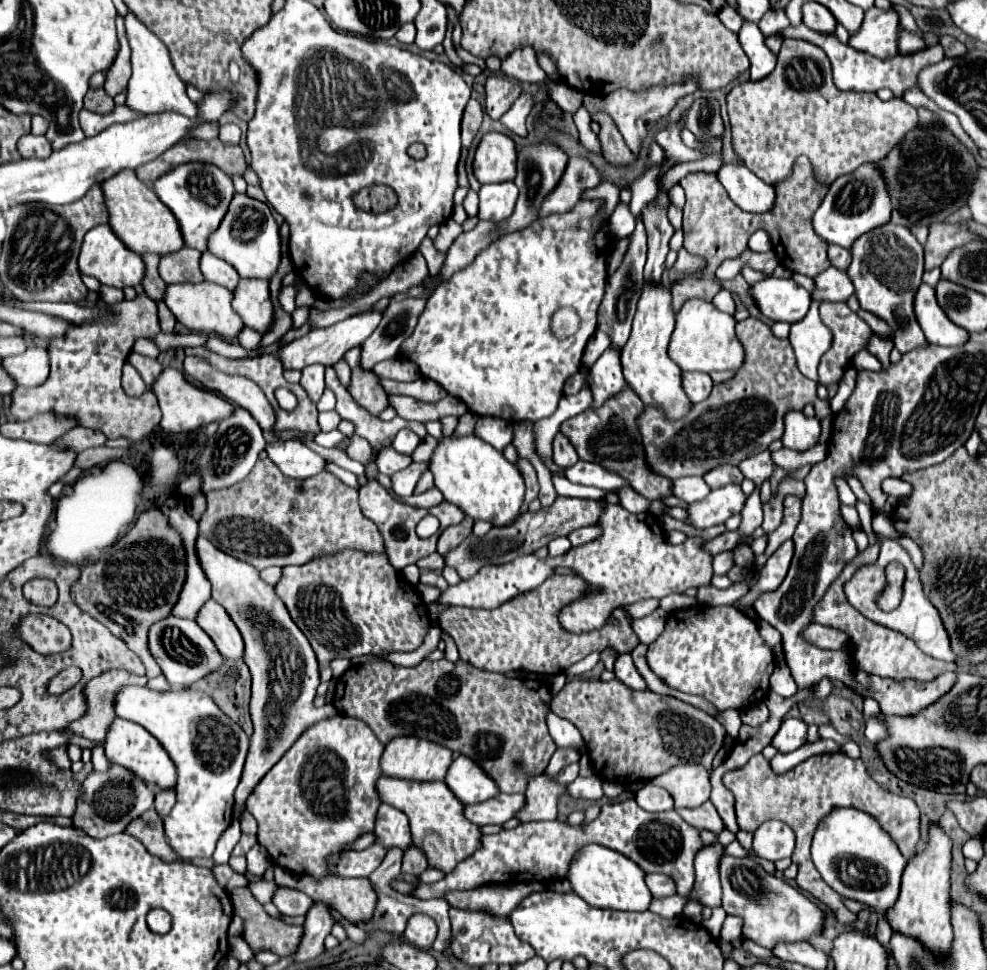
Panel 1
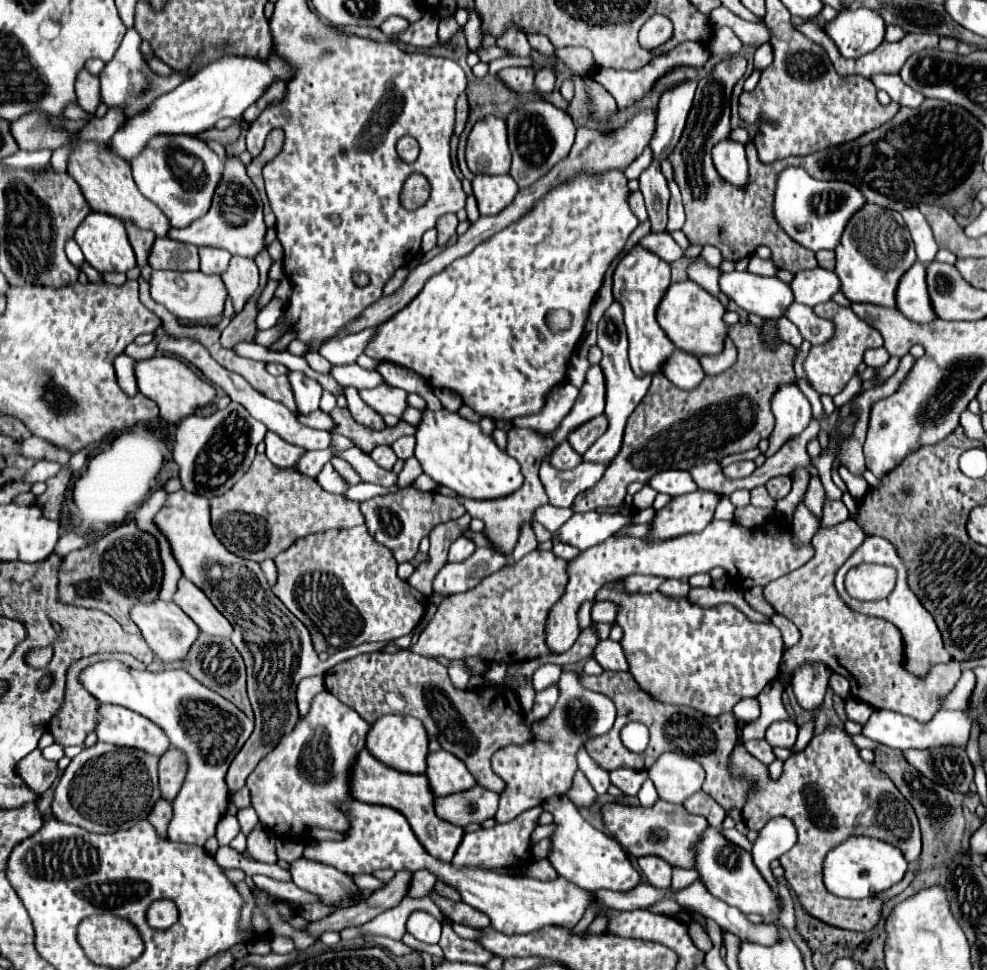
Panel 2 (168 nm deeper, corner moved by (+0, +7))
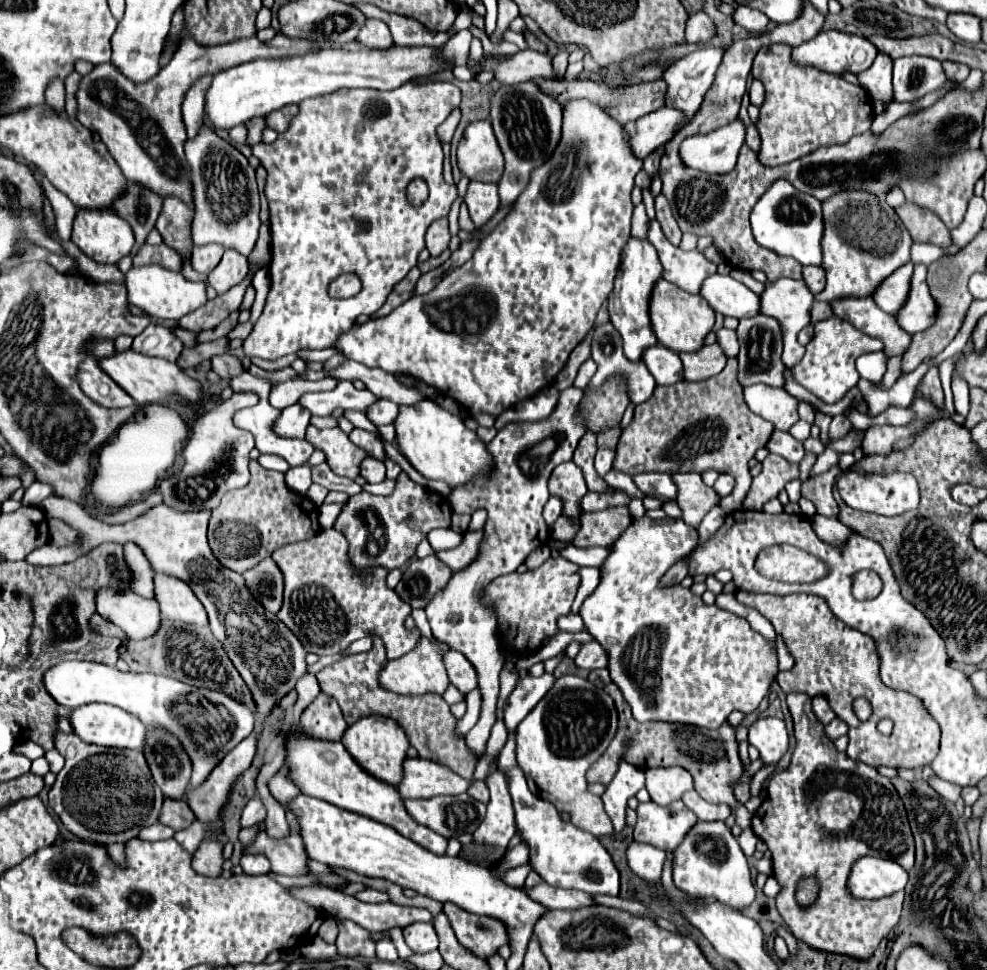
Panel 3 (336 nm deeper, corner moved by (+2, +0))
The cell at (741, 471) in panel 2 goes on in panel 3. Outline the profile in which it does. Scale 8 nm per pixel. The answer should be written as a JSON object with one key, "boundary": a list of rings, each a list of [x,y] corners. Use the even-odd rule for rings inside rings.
{"boundary":[[[720,474],[720,478],[716,480],[714,484],[714,490],[720,494],[720,496],[728,496],[732,490],[734,490],[734,478],[730,474]]]}

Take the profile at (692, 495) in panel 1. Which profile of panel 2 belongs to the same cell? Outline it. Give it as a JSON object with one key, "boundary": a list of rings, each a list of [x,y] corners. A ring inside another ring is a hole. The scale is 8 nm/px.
{"boundary":[[[660,471],[648,481],[648,485],[656,489],[658,493],[668,493],[670,497],[678,497],[678,495],[696,491],[696,483],[692,481],[690,473],[686,471]]]}

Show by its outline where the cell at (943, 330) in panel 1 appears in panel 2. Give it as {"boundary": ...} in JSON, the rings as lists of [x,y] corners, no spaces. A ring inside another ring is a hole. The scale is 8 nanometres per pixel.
{"boundary":[[[914,263],[902,277],[900,287],[896,287],[896,309],[910,321],[928,323],[936,319],[932,305],[928,301],[926,289],[926,267]]]}

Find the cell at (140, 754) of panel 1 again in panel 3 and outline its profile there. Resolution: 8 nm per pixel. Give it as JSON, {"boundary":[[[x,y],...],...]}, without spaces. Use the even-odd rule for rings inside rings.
{"boundary":[[[90,704],[90,706],[74,708],[70,722],[74,734],[88,744],[98,744],[108,748],[134,748],[134,750],[144,750],[146,746],[146,736],[148,736],[146,726],[132,714],[124,712],[122,708],[114,708],[110,704]]]}

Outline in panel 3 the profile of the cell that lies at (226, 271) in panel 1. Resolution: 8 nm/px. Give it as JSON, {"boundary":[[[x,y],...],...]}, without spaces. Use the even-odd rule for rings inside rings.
{"boundary":[[[218,244],[196,246],[196,248],[192,250],[192,266],[194,266],[194,270],[200,272],[200,274],[210,274],[210,272],[218,266],[222,254],[224,254],[224,248],[218,246]]]}

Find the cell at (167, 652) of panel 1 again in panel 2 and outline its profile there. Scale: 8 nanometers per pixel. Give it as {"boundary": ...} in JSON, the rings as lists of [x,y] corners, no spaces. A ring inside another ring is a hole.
{"boundary":[[[154,599],[152,603],[136,603],[136,607],[132,607],[132,611],[130,611],[130,617],[142,631],[148,647],[164,663],[178,663],[180,659],[184,659],[190,645],[196,641],[196,637],[200,633],[196,623],[192,623],[192,619],[188,615],[184,615],[184,611],[180,611],[180,607],[172,601]]]}

